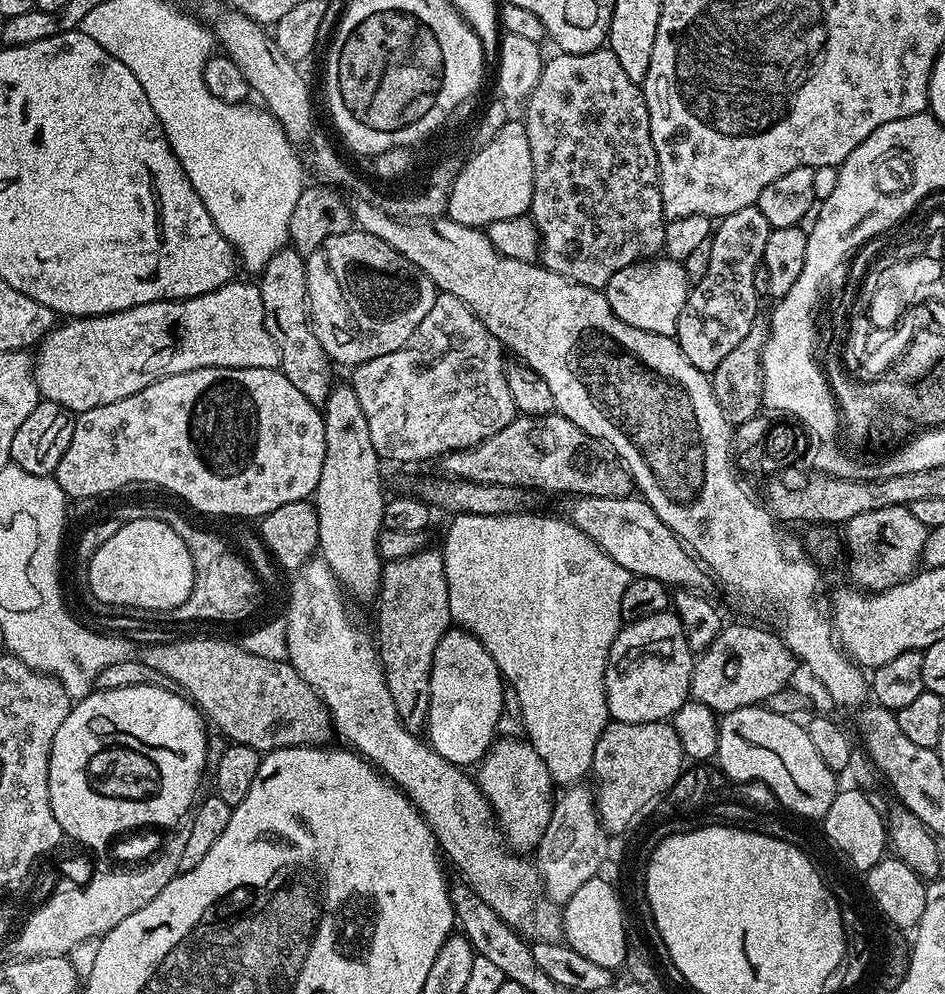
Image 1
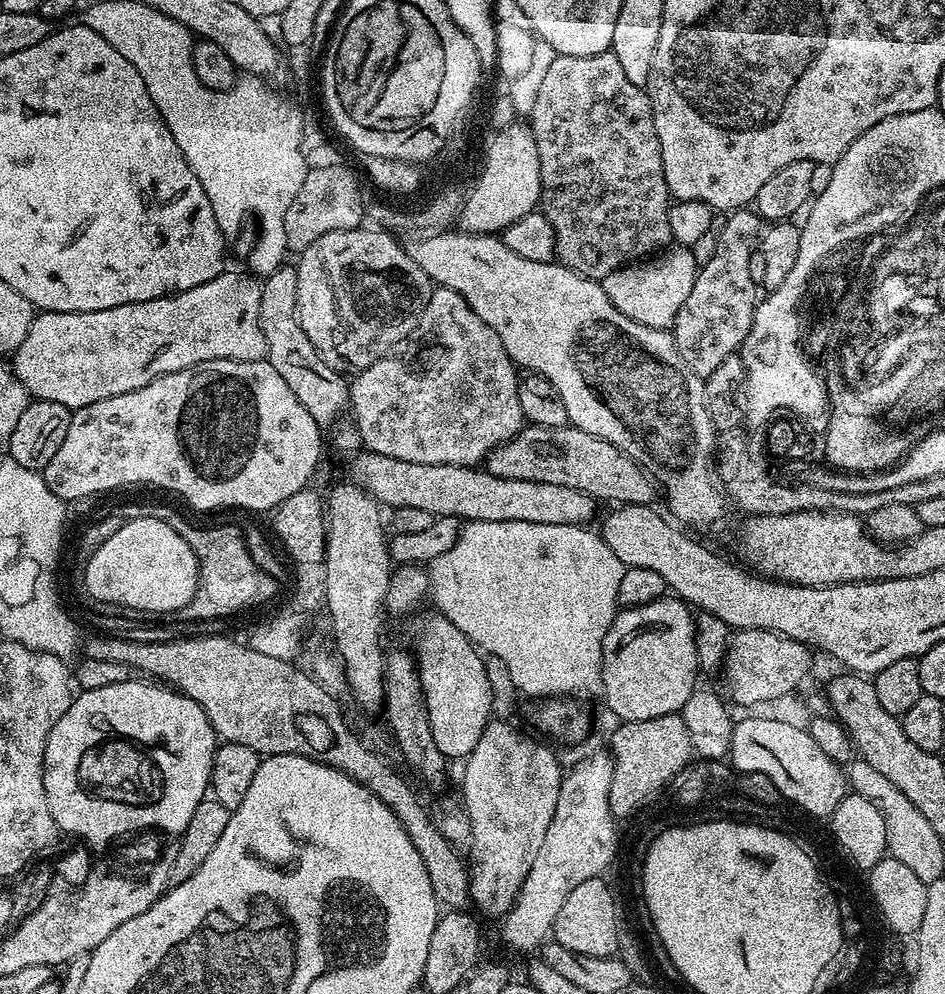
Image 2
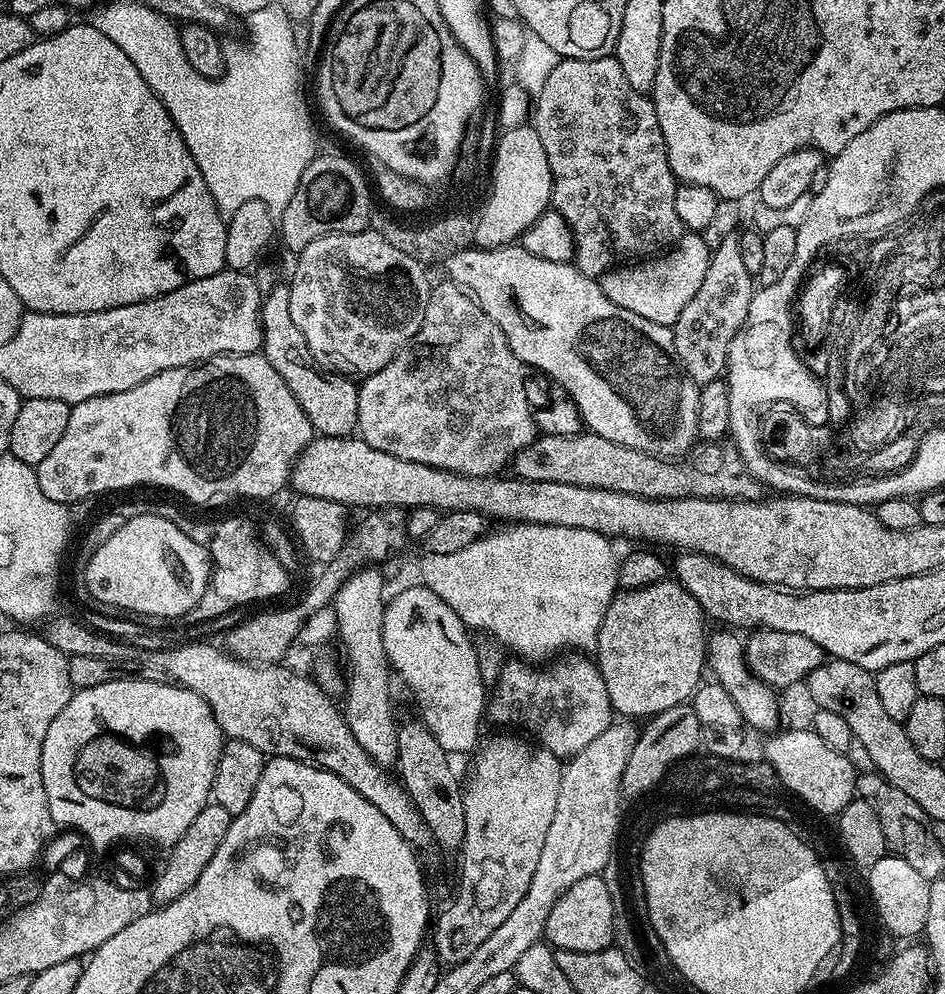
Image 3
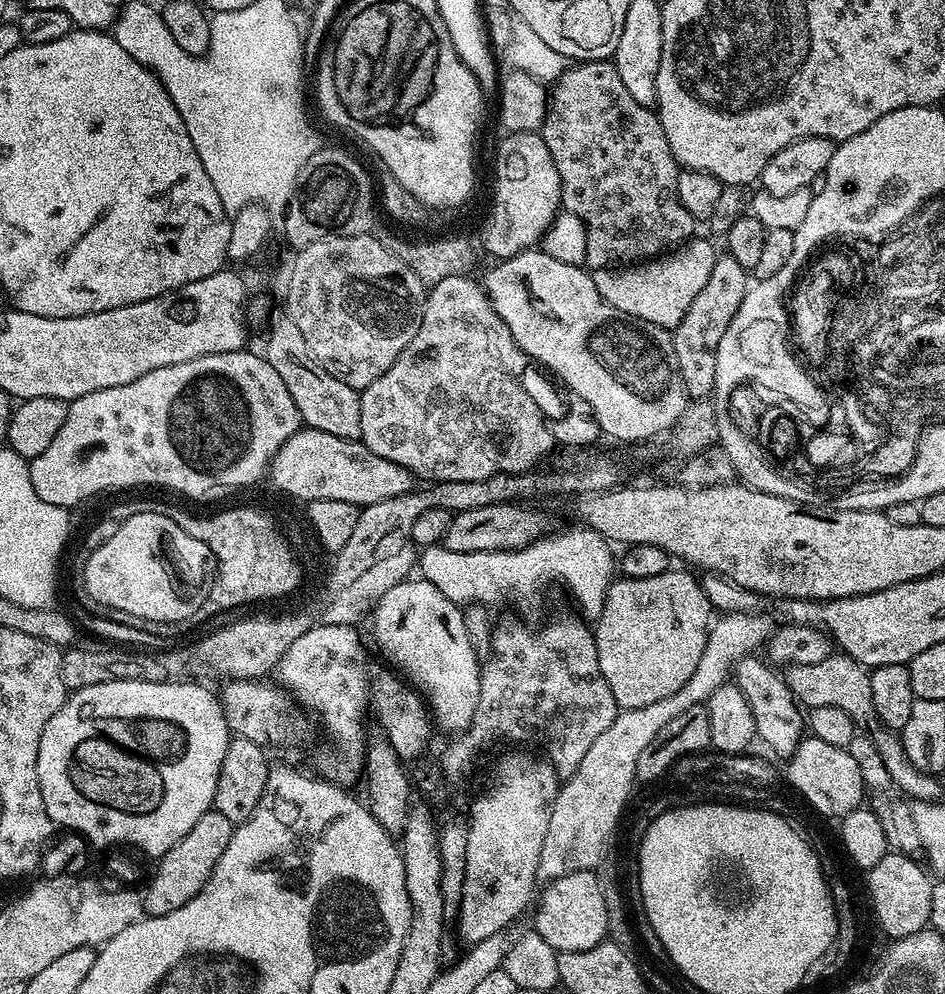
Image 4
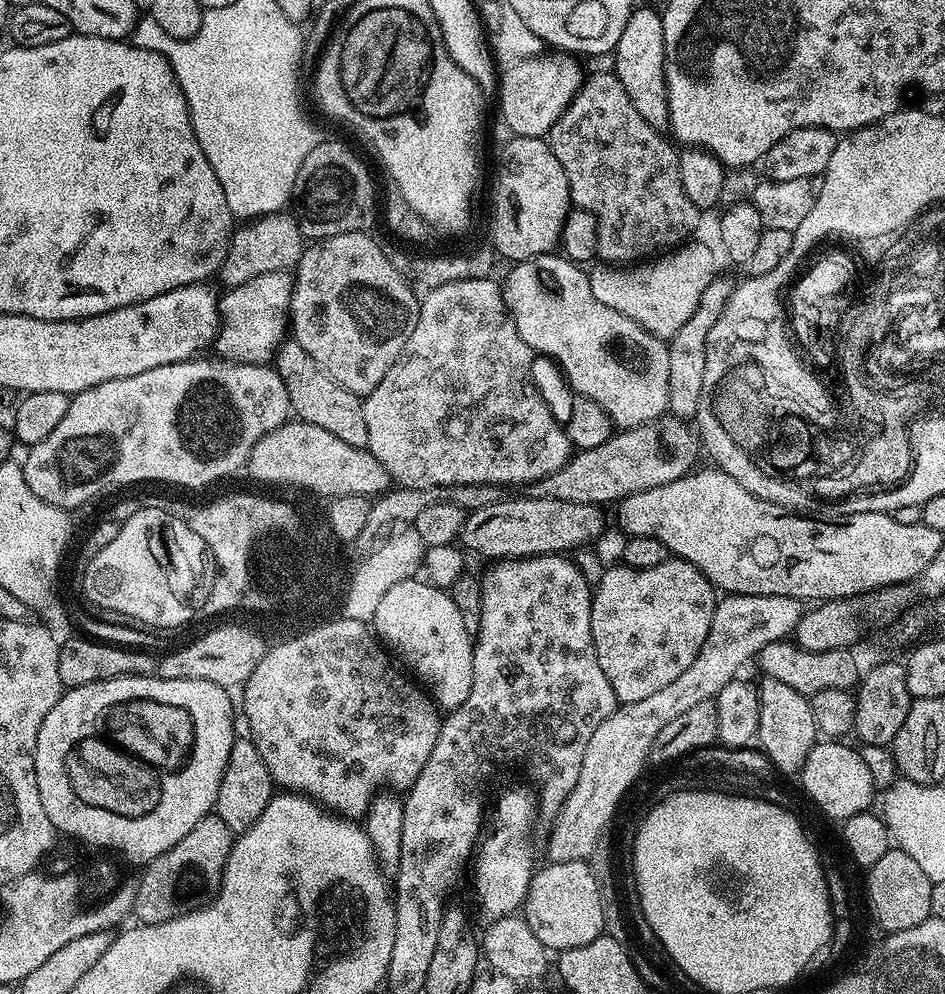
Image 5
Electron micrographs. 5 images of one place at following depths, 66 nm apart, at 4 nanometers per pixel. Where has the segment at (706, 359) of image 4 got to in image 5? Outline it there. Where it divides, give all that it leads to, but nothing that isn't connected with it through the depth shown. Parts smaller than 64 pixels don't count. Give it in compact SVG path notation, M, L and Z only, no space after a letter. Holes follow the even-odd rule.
M718 274L710 282L710 286L706 286L706 291L702 293L702 298L698 302L698 310L694 310L694 314L690 314L690 318L682 325L682 330L678 330L678 334L674 334L667 341L668 353L670 354L670 394L668 395L668 407L676 416L681 418L691 417L698 409L702 407L702 390L704 389L704 375L706 374L706 350L704 347L708 345L710 338L710 330L714 330L714 322L718 322L718 318L724 315L724 307L728 305L734 291L734 280L724 274Z

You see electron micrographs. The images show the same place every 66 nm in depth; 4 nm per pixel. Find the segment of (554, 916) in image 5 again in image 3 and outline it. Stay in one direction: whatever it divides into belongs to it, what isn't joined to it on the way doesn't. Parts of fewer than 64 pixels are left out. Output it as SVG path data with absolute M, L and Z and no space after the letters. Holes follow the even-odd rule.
M601 875L587 876L582 882L574 882L562 898L554 904L554 910L550 910L550 918L546 918L546 930L544 936L547 943L556 950L578 950L579 952L597 952L603 948L613 947L612 935L614 934L614 907L610 900L610 893L606 890L606 884Z

